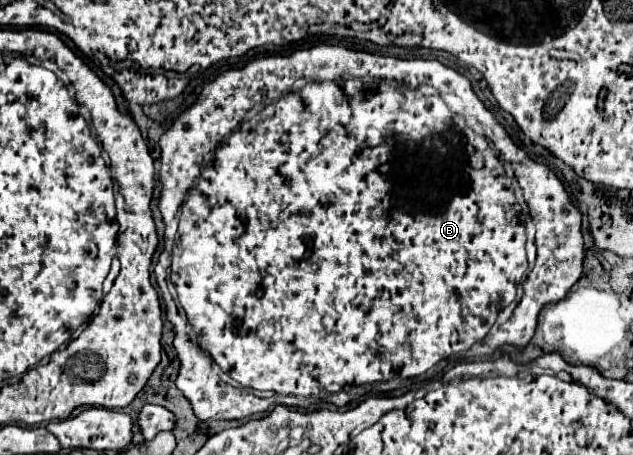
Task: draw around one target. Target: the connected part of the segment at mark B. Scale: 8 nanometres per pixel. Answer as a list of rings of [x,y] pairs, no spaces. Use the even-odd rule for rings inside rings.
[[[321,43],[315,45],[311,48],[307,49],[298,49],[290,55],[280,55],[273,54],[269,56],[264,56],[261,58],[251,59],[243,68],[229,68],[229,70],[225,70],[225,72],[221,72],[213,82],[209,82],[209,84],[205,84],[203,86],[203,90],[201,90],[201,94],[197,96],[197,100],[195,100],[195,104],[193,106],[189,106],[179,118],[175,118],[173,120],[173,124],[171,124],[171,128],[159,138],[159,146],[161,146],[161,170],[159,170],[159,188],[161,188],[161,196],[159,196],[159,210],[161,210],[161,214],[163,214],[163,222],[165,222],[165,244],[163,244],[163,254],[159,254],[159,258],[157,258],[157,264],[155,264],[155,280],[157,280],[157,284],[159,284],[159,290],[161,290],[161,296],[163,296],[163,300],[165,300],[165,312],[167,312],[167,320],[173,324],[173,330],[175,330],[175,340],[173,340],[173,346],[175,346],[175,350],[177,350],[177,356],[179,356],[179,362],[181,362],[181,366],[179,366],[179,374],[177,374],[177,378],[175,378],[175,386],[179,388],[179,392],[191,402],[191,408],[193,408],[193,412],[195,412],[195,416],[197,416],[197,420],[201,420],[201,422],[205,422],[205,420],[241,420],[241,418],[247,418],[247,416],[251,416],[251,414],[259,414],[259,412],[267,412],[273,404],[277,404],[277,398],[275,398],[275,394],[285,394],[285,396],[317,396],[317,394],[321,394],[321,392],[338,392],[330,395],[328,401],[334,404],[337,407],[344,407],[350,401],[351,397],[347,394],[345,390],[341,390],[341,388],[345,388],[345,386],[361,386],[361,384],[373,384],[373,382],[385,382],[385,380],[391,380],[391,378],[413,378],[413,376],[419,376],[419,374],[425,374],[429,368],[433,368],[437,362],[441,362],[441,360],[445,360],[445,358],[449,358],[451,354],[457,354],[457,352],[463,352],[463,350],[469,350],[475,342],[479,342],[479,340],[483,340],[485,336],[487,336],[487,332],[491,330],[491,326],[495,324],[495,320],[497,320],[497,314],[507,306],[507,304],[511,304],[513,300],[515,300],[515,296],[517,296],[517,284],[521,282],[521,278],[523,278],[523,274],[525,274],[525,270],[527,270],[527,256],[525,256],[525,242],[527,242],[527,234],[525,234],[525,222],[526,220],[530,220],[535,228],[537,228],[537,240],[535,240],[535,244],[537,244],[537,264],[535,264],[535,268],[531,270],[531,274],[527,276],[527,280],[523,282],[523,286],[525,286],[525,296],[521,298],[521,302],[517,304],[517,308],[515,308],[515,312],[513,312],[513,316],[503,324],[503,326],[499,326],[499,328],[495,328],[493,330],[493,336],[489,338],[489,340],[485,340],[485,352],[483,354],[493,354],[495,350],[499,350],[501,346],[513,346],[513,348],[517,348],[517,350],[523,350],[527,344],[529,344],[529,340],[533,338],[533,332],[535,332],[535,326],[537,326],[537,314],[539,314],[539,310],[545,306],[545,304],[549,304],[549,302],[557,302],[557,300],[561,300],[561,298],[565,298],[565,294],[569,292],[569,288],[581,278],[581,274],[583,274],[583,262],[585,262],[585,246],[583,246],[583,236],[581,236],[581,212],[573,206],[573,202],[571,202],[571,198],[569,198],[569,194],[565,192],[565,188],[563,188],[563,182],[555,176],[555,172],[549,168],[549,166],[545,166],[543,162],[537,162],[537,160],[533,160],[533,158],[529,158],[523,150],[519,150],[515,144],[513,144],[513,140],[511,140],[511,136],[503,130],[503,126],[495,120],[495,116],[483,106],[483,102],[477,98],[477,94],[473,92],[473,88],[471,88],[471,82],[465,78],[465,76],[461,76],[457,70],[453,70],[453,68],[447,68],[445,64],[441,64],[441,62],[437,60],[425,60],[423,58],[412,58],[412,59],[400,59],[391,56],[373,54],[365,51],[358,51],[354,49],[349,49],[342,45],[330,45],[326,43]],[[295,66],[295,72],[309,72],[309,80],[313,80],[313,82],[307,82],[301,90],[291,90],[291,84],[295,82],[295,72],[291,72],[291,68]],[[363,76],[369,76],[369,78],[377,78],[377,82],[369,82],[369,84],[365,84],[365,82],[361,82],[361,80],[357,80],[357,78],[363,78]],[[467,119],[471,121],[477,121],[481,124],[483,129],[483,135],[477,134],[473,128],[471,128],[471,124],[467,124]],[[211,150],[215,150],[215,154],[213,154],[213,158],[203,166],[203,170],[201,170],[201,162],[203,162],[203,156],[207,154],[207,152],[211,152]],[[503,158],[503,160],[509,160],[511,162],[511,171],[506,172],[504,168],[504,162],[499,160]],[[516,180],[516,188],[521,188],[523,196],[525,196],[525,202],[527,205],[523,206],[519,202],[517,202],[517,198],[514,193],[513,181]],[[169,266],[171,266],[171,282],[173,282],[173,286],[175,286],[175,290],[177,290],[177,300],[179,300],[179,304],[181,304],[181,308],[185,310],[185,316],[187,316],[187,320],[189,320],[189,324],[193,326],[193,330],[195,330],[195,334],[197,334],[197,342],[199,342],[199,346],[213,358],[213,362],[217,364],[213,364],[211,362],[211,358],[197,346],[197,342],[191,338],[193,336],[193,332],[191,332],[191,326],[187,324],[187,320],[181,316],[181,312],[179,312],[179,308],[177,308],[177,303],[173,300],[173,296],[171,296],[171,292],[169,292],[169,288],[167,288],[167,276],[169,276]],[[319,320],[323,320],[325,324],[323,324],[323,328],[329,332],[329,334],[325,334],[325,336],[329,336],[329,338],[325,338],[325,340],[329,340],[329,342],[319,342],[321,340],[321,322]]]

